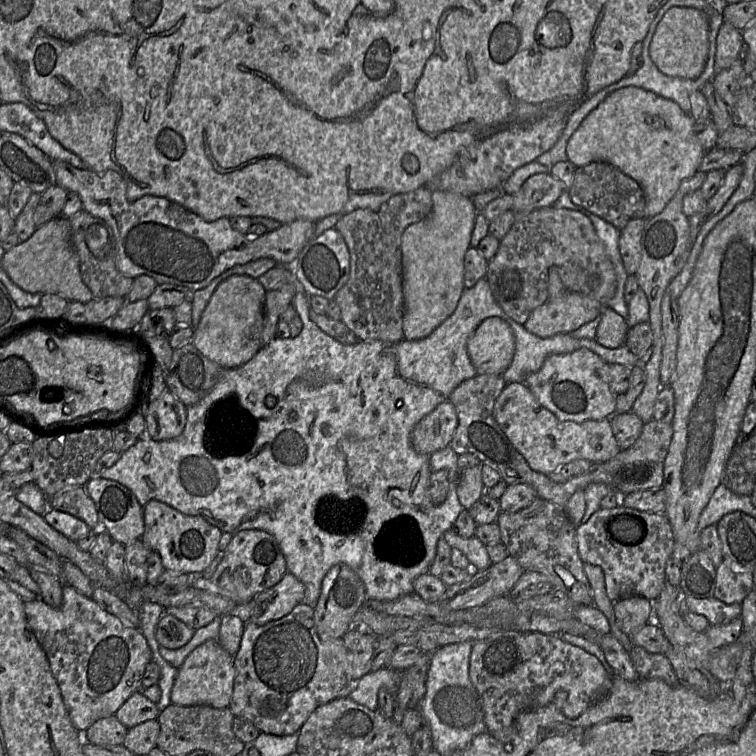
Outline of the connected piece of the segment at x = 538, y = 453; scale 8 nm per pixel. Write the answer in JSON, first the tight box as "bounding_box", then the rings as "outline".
{"bounding_box":[493,383,621,476],"outline":[[[525,383],[506,384],[495,401],[493,415],[529,466],[546,476],[574,460],[602,463],[621,451],[612,432],[610,418],[582,423],[560,420],[538,402]]]}

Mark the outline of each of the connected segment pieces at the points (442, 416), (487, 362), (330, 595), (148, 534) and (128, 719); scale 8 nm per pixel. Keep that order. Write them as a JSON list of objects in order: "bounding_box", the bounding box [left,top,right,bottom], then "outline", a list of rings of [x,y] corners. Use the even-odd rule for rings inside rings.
[{"bounding_box":[411,401,457,455],"outline":[[[449,401],[443,402],[414,426],[411,443],[417,452],[431,455],[449,445],[457,425],[455,406]]]},{"bounding_box":[467,317,515,376],"outline":[[[488,317],[469,338],[467,351],[477,374],[502,376],[510,367],[515,352],[513,331],[500,317]]]},{"bounding_box":[314,565,366,638],"outline":[[[348,565],[333,566],[323,578],[319,599],[314,607],[316,629],[321,637],[342,638],[353,626],[353,616],[366,602],[364,583]]]},{"bounding_box":[142,499,222,573],"outline":[[[152,499],[143,508],[142,543],[161,558],[164,569],[181,573],[202,573],[219,551],[222,531],[201,516],[185,515],[171,506]]]},{"bounding_box":[115,691,159,729],"outline":[[[142,691],[134,692],[116,711],[115,717],[128,729],[148,720],[157,719],[159,709]]]}]

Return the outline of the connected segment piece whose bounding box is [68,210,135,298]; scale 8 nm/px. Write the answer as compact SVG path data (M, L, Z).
M81 210L68 218L71 226L71 240L79 258L81 278L91 291L93 298L126 298L134 279L123 275L115 265L116 242L111 227L102 219Z

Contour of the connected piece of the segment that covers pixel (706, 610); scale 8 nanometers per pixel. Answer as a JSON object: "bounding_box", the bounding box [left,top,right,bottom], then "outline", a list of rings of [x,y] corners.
{"bounding_box":[678,596,742,626],"outline":[[[682,596],[678,609],[681,614],[691,612],[703,615],[709,621],[710,626],[727,624],[740,617],[742,612],[740,604],[725,604],[714,597],[696,599]]]}

